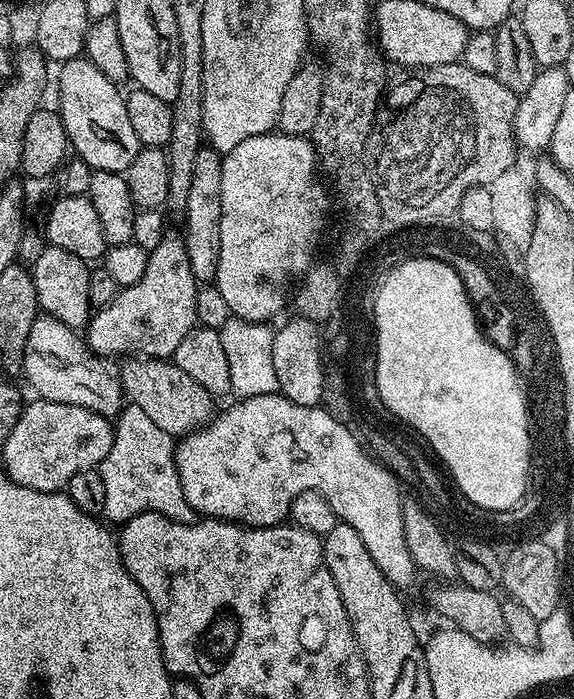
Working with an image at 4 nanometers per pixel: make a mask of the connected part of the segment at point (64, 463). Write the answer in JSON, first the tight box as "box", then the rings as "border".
{"box":[2,398,116,492],"border":[[[39,398],[33,401],[33,404],[23,405],[14,430],[10,430],[10,438],[6,438],[6,444],[2,449],[2,455],[4,455],[2,468],[11,480],[30,490],[59,492],[67,489],[70,478],[74,478],[74,474],[87,468],[96,468],[104,461],[116,437],[114,424],[109,417],[94,414],[82,406],[70,406],[62,402],[50,402]]]}

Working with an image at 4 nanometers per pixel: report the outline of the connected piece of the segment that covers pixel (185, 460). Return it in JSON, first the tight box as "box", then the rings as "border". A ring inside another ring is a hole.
{"box":[176,393,418,590],"border":[[[277,393],[240,398],[234,403],[237,404],[230,405],[225,412],[217,411],[203,428],[197,428],[196,431],[189,432],[177,443],[176,465],[178,466],[178,478],[182,482],[182,494],[186,494],[186,502],[190,502],[190,506],[196,513],[201,517],[213,520],[231,520],[249,528],[272,528],[275,524],[283,524],[289,519],[290,513],[293,511],[294,498],[298,498],[298,494],[302,494],[302,490],[318,490],[318,494],[322,494],[322,498],[326,498],[326,502],[330,502],[337,521],[354,526],[354,530],[358,530],[358,538],[362,538],[362,542],[366,542],[366,550],[370,550],[370,558],[374,558],[374,562],[378,562],[382,574],[386,574],[388,581],[398,590],[405,590],[404,588],[410,587],[415,582],[416,576],[418,577],[418,569],[410,554],[410,546],[406,546],[406,530],[402,526],[402,514],[405,505],[405,501],[400,500],[402,485],[390,470],[384,468],[377,459],[369,455],[365,445],[358,439],[357,433],[343,425],[323,406],[315,408],[298,406],[294,402],[290,402],[290,398]]]}

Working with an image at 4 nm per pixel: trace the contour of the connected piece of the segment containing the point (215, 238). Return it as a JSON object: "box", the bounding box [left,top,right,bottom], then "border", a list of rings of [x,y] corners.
{"box":[182,146,222,285],"border":[[[201,146],[198,158],[194,158],[194,175],[190,177],[190,191],[186,197],[186,210],[182,213],[184,232],[182,239],[190,258],[190,270],[201,284],[211,285],[218,274],[218,254],[222,251],[222,166],[221,153],[211,146]]]}

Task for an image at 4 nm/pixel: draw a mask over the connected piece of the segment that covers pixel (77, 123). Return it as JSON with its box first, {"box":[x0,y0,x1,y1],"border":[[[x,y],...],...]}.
{"box":[58,58,142,173],"border":[[[77,58],[59,65],[60,70],[60,105],[58,111],[66,126],[66,134],[71,151],[79,159],[97,172],[127,173],[142,147],[138,134],[134,134],[134,126],[130,122],[130,114],[126,114],[125,93],[119,92],[117,81],[106,78],[98,66],[94,66],[87,58]]]}

